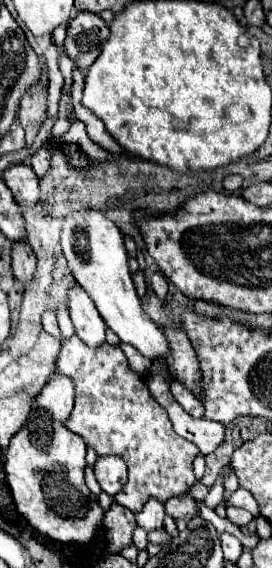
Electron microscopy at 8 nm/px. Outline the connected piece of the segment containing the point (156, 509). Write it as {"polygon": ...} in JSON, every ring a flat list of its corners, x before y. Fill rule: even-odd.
{"polygon":[[149,499,147,507,135,515,137,525,143,527,145,531,157,531,163,529,163,519,165,519,165,509,161,503,155,503,155,499]]}

